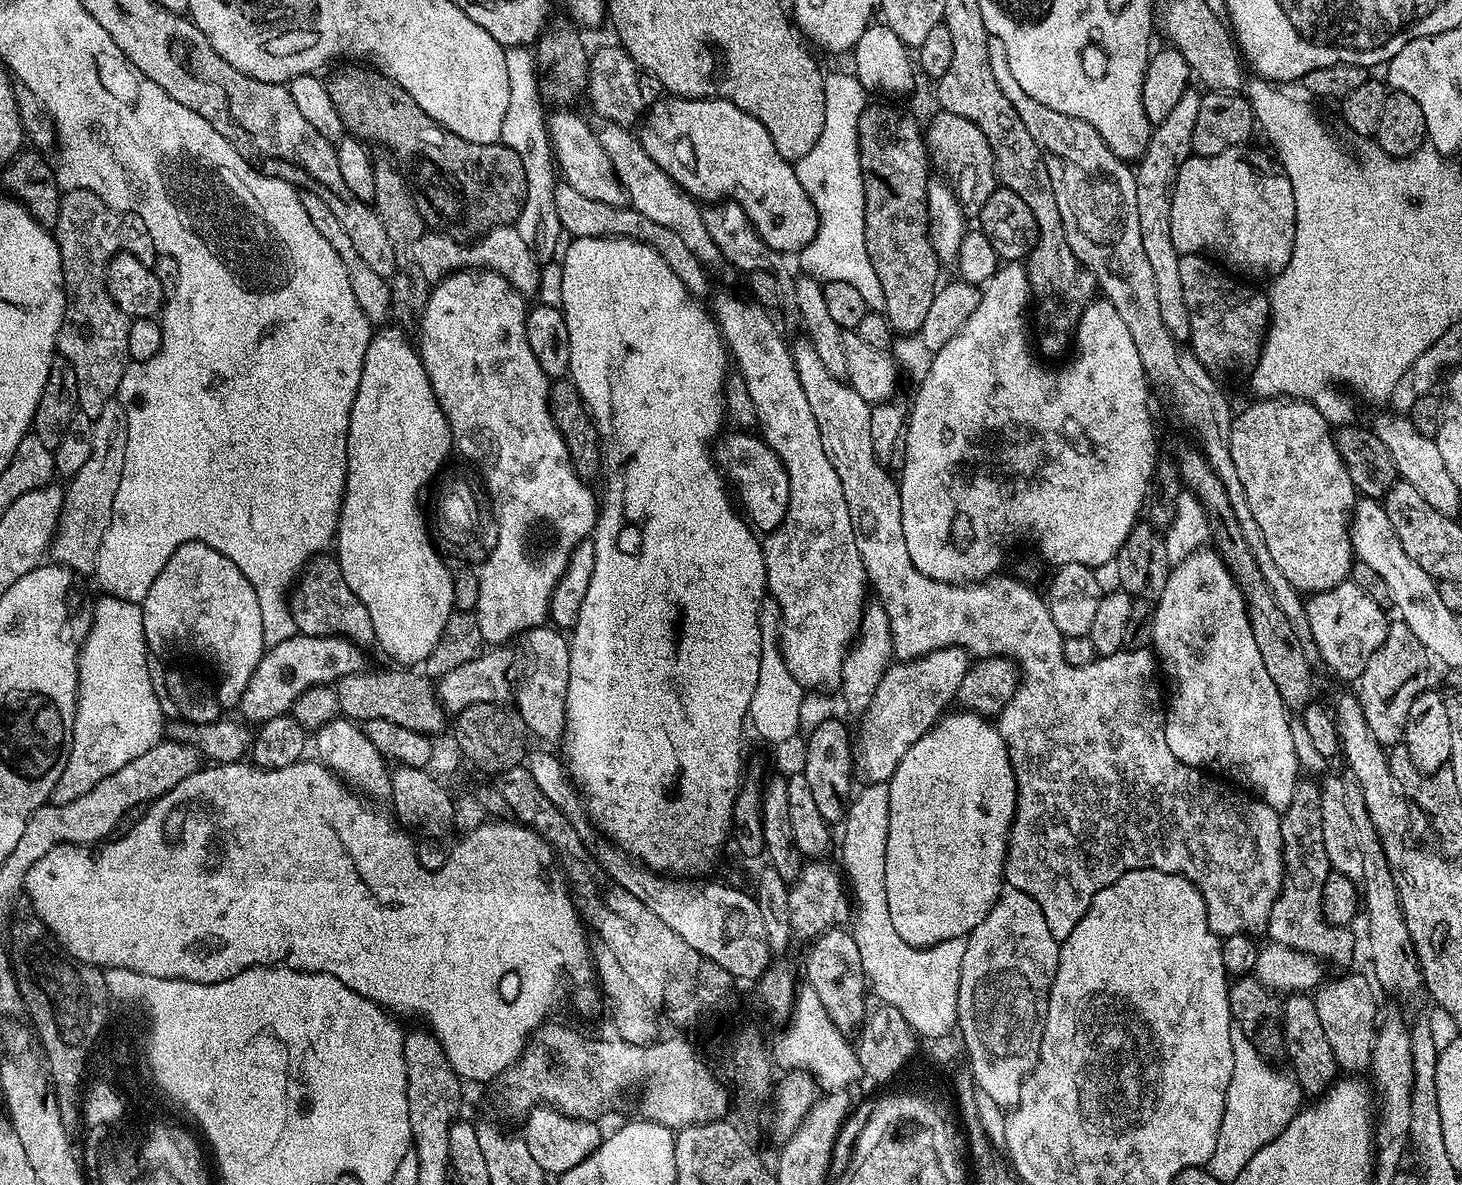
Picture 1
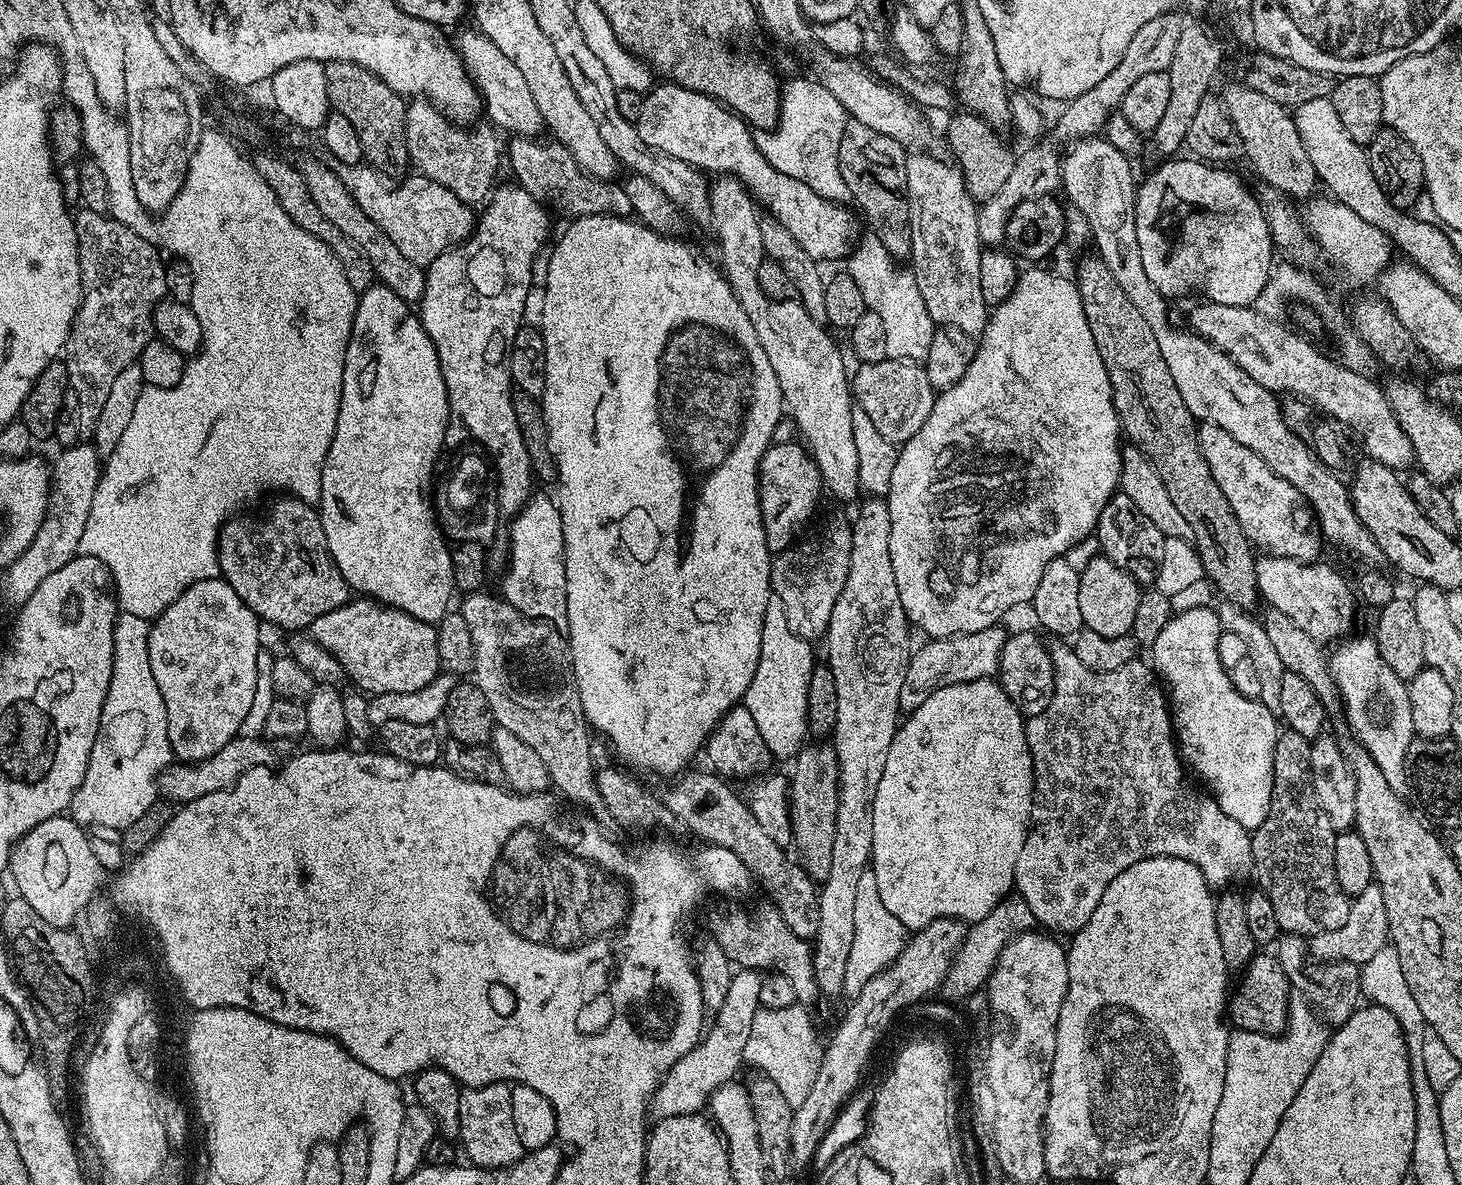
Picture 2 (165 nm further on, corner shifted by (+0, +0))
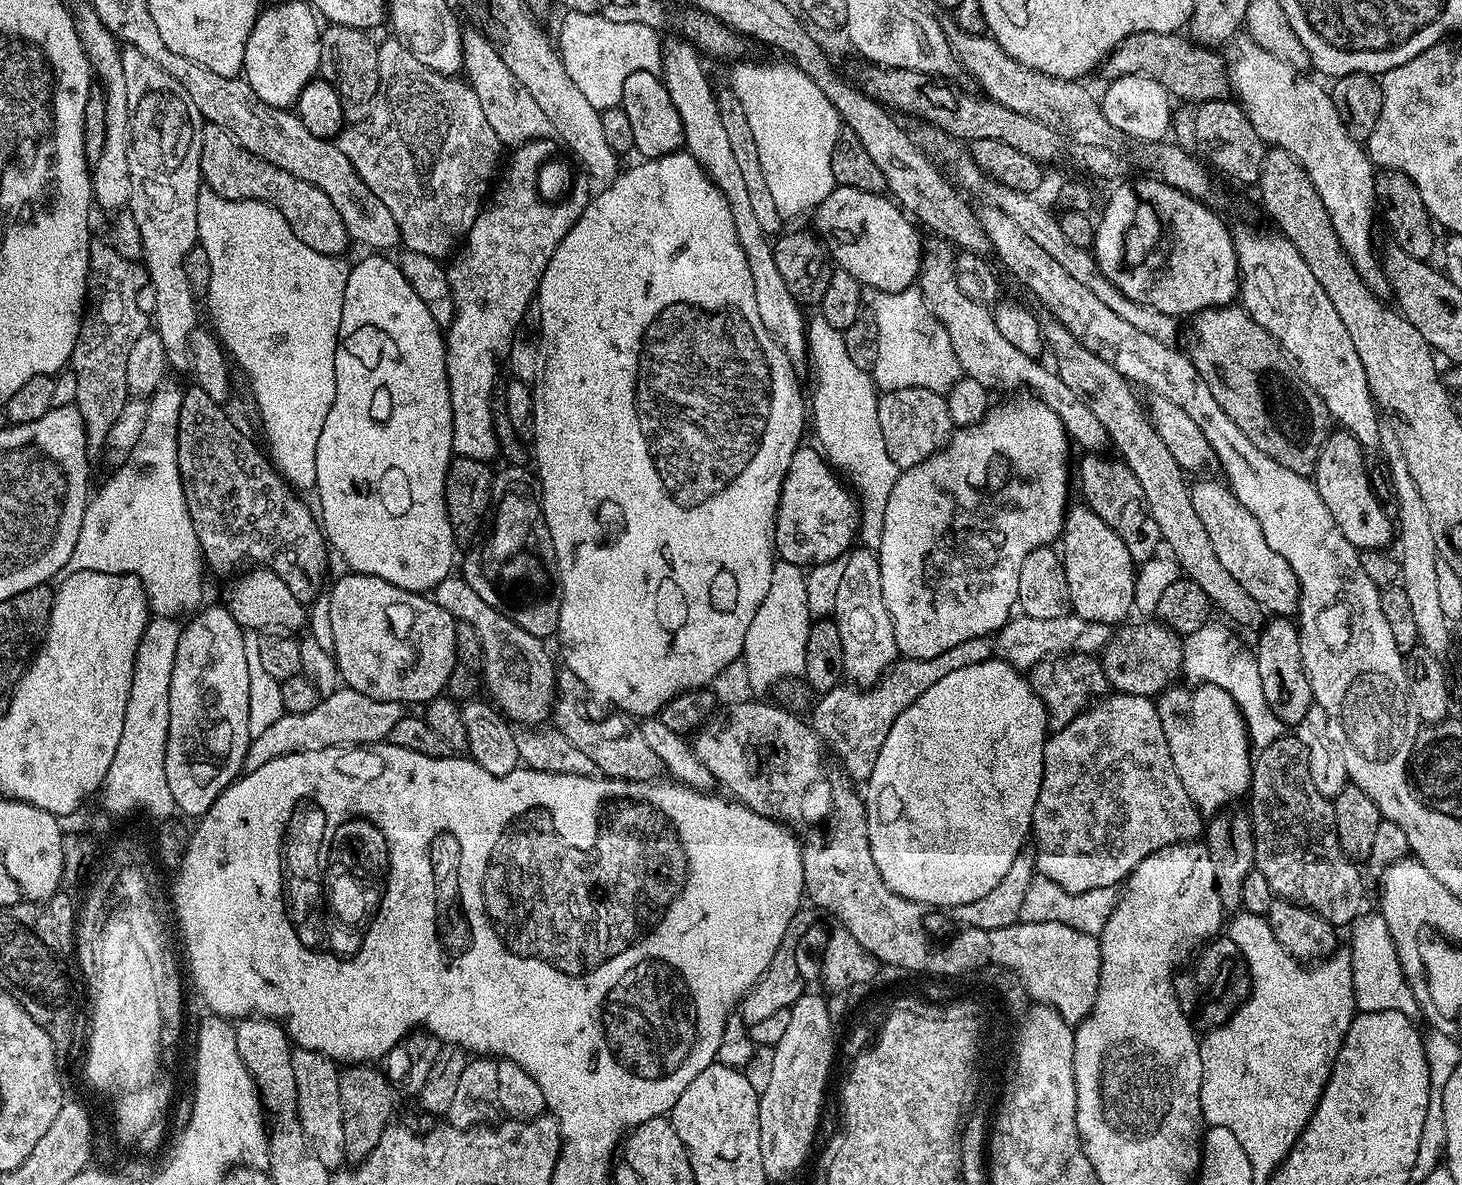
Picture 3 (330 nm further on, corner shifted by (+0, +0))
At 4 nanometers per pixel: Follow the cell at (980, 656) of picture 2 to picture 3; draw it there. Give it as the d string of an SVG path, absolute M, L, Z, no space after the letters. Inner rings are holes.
M1021 613L1011 617L995 635L994 652L999 659L1024 672L1049 658L1067 657L1075 652L1099 654L1108 645L1112 634L1109 625L1090 622L1075 614L1062 618L1030 618Z

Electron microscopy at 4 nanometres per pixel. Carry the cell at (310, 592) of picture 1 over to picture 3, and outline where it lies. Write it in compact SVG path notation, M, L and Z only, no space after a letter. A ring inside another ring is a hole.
M192 386L184 392L178 410L178 472L190 510L190 522L200 543L201 557L209 569L228 576L239 564L249 560L261 569L279 576L295 598L311 602L321 595L324 571L328 568L330 548L319 519L299 500L297 493L285 482L269 457L224 413L225 409L206 390Z

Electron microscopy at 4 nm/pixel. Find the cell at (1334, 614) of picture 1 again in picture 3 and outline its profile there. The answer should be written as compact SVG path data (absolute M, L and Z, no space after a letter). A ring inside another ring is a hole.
M1200 480L1197 484L1191 485L1190 491L1194 511L1198 513L1202 526L1206 526L1206 534L1210 534L1210 546L1214 546L1214 554L1218 554L1218 562L1222 562L1222 570L1227 570L1245 588L1246 594L1250 594L1250 598L1254 598L1254 602L1260 604L1265 613L1273 617L1291 617L1300 606L1300 583L1294 570L1290 570L1290 562L1286 562L1282 554L1274 554L1274 550L1270 550L1270 542L1266 542L1266 534L1262 534L1262 526L1258 526L1258 518L1254 518L1254 514L1250 514L1250 510L1246 510L1246 506L1238 502L1238 498L1227 483L1217 480Z

